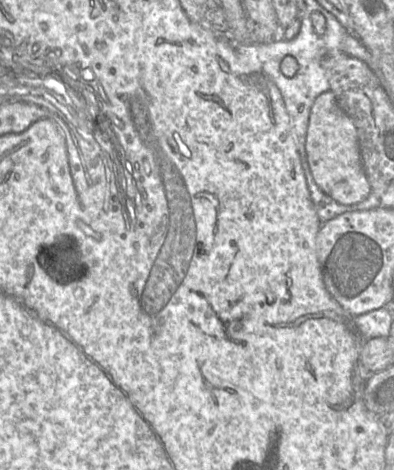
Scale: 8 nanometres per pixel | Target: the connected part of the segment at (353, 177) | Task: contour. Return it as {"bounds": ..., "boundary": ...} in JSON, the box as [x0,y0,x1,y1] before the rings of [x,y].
{"bounds":[305,91,371,205],"boundary":[[[331,91],[320,94],[311,108],[305,152],[315,183],[336,202],[342,205],[357,204],[371,193],[361,161],[357,130]]]}

